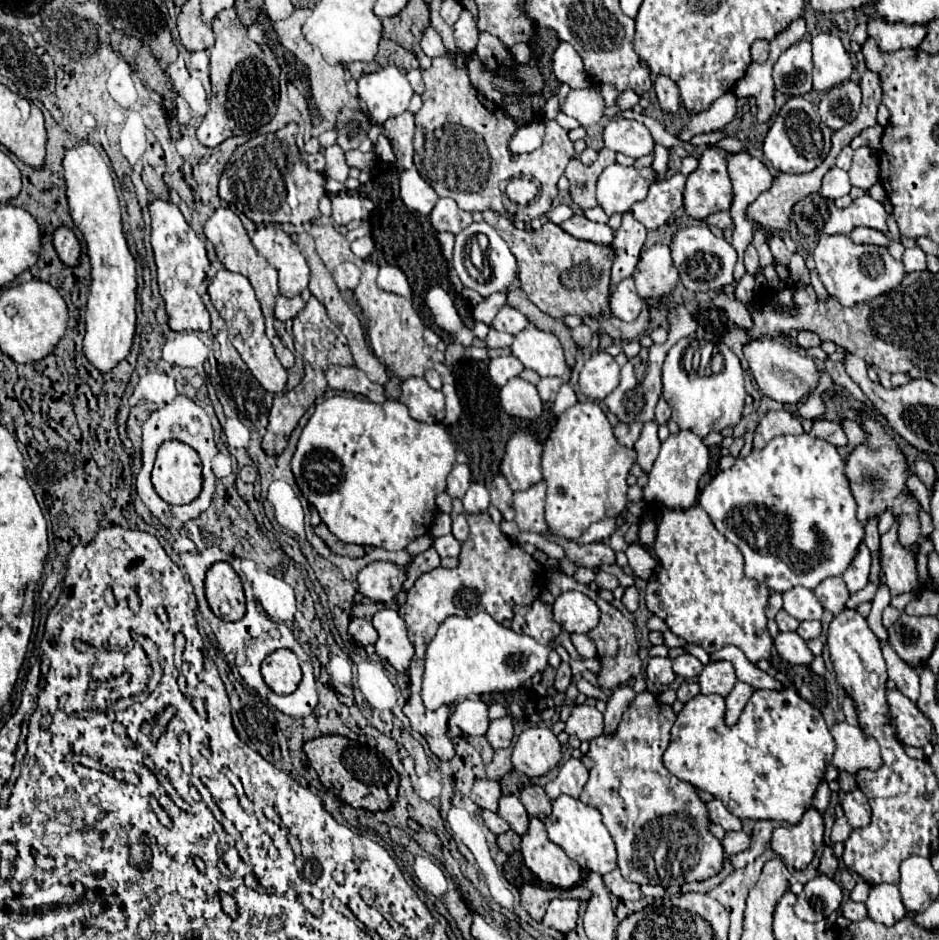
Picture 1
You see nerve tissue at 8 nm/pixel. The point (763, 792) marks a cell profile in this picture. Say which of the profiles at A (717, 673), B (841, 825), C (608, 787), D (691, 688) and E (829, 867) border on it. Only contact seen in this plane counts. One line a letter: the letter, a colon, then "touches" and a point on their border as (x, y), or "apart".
A: touches (712, 693)
B: apart
C: touches (664, 763)
D: touches (692, 697)
E: apart

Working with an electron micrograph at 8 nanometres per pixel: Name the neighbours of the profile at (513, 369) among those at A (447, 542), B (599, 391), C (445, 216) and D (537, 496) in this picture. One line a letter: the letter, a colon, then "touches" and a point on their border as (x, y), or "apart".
A: apart
B: apart
C: apart
D: apart

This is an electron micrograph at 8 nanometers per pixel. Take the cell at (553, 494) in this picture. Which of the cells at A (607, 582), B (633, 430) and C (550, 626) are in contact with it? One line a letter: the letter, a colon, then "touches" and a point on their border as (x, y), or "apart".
A: apart
B: touches (619, 442)
C: apart

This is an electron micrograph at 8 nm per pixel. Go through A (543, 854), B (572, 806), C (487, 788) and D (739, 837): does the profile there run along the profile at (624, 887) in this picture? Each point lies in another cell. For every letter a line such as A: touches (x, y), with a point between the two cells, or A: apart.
A: apart
B: touches (610, 870)
C: apart
D: apart

